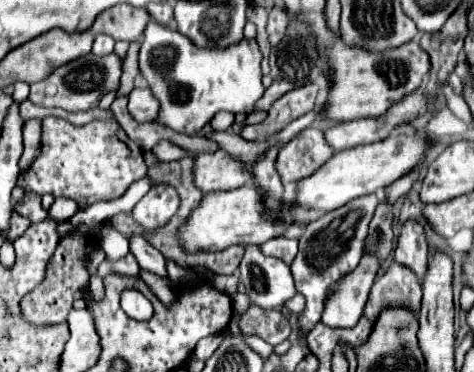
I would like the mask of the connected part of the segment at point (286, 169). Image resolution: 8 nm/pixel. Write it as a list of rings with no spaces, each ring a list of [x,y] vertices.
[[[308,127],[280,149],[276,157],[276,171],[282,183],[298,181],[320,169],[332,153],[334,151],[326,145],[322,131]]]

